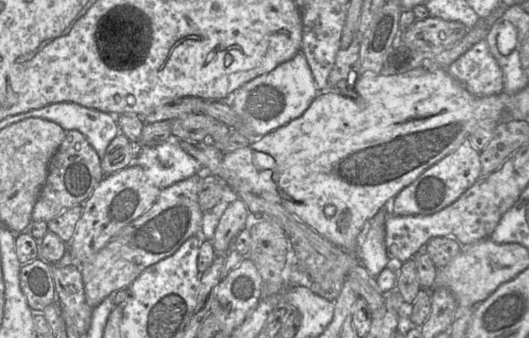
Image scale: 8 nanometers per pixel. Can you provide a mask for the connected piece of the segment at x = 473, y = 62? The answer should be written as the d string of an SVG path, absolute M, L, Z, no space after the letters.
M486 39L472 46L447 69L471 94L490 96L504 91L503 72Z

